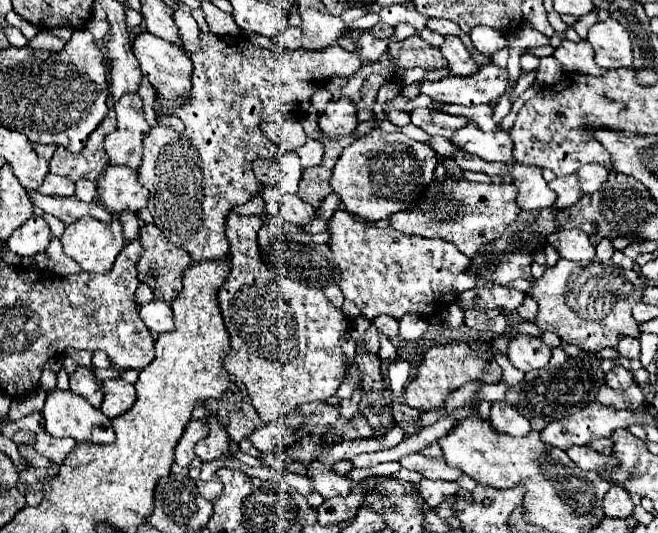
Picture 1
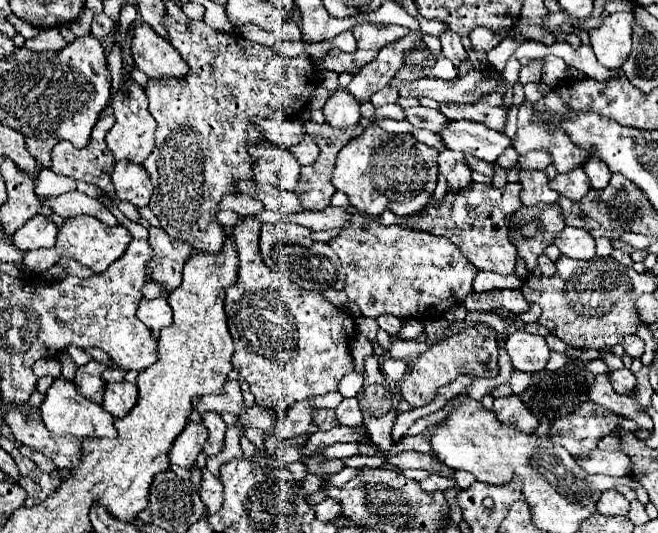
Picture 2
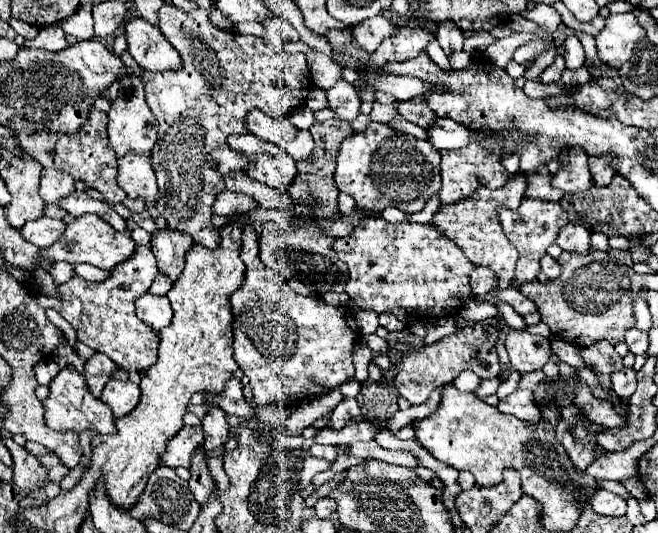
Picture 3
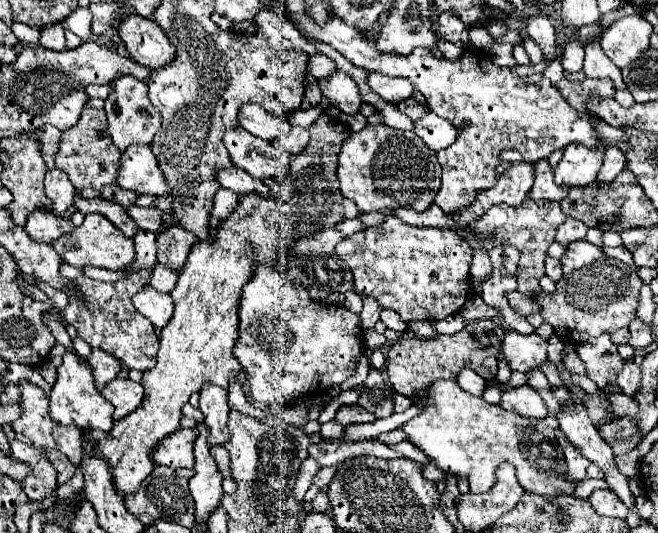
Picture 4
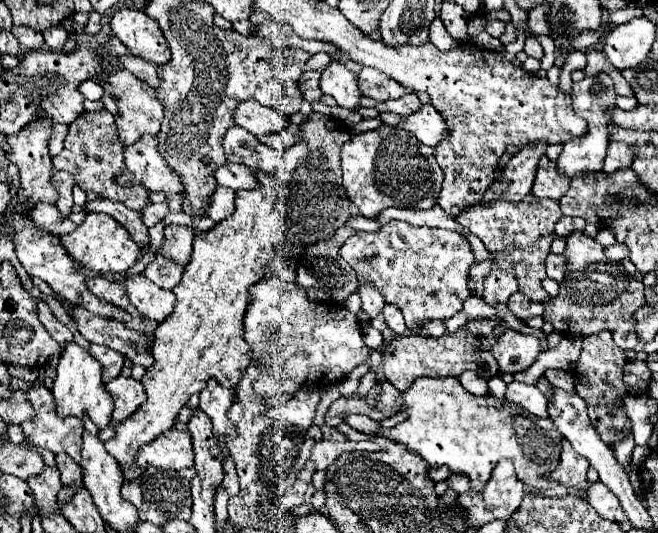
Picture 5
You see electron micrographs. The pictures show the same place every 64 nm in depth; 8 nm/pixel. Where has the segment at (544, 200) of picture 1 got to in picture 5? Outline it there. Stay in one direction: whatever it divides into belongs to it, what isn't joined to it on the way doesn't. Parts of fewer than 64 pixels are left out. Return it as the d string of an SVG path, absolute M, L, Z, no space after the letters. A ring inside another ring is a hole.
M542 156L540 164L538 164L532 192L538 198L556 198L558 200L568 190L568 184L570 184L570 178L558 172L556 162L550 160L548 156Z

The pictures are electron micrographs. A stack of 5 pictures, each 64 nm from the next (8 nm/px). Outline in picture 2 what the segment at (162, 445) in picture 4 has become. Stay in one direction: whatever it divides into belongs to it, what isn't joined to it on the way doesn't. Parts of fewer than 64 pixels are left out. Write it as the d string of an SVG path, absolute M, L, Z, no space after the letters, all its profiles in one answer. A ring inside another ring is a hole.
M188 422L186 428L182 430L182 434L174 440L170 452L168 452L168 460L170 466L182 466L182 468L190 468L196 460L196 456L202 450L202 444L206 442L208 430L202 422L194 424Z

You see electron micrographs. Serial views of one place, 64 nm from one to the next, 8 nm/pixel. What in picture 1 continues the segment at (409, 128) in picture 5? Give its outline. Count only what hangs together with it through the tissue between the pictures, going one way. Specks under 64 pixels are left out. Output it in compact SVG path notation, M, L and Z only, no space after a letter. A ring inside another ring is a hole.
M468 120L466 126L458 128L452 134L452 144L458 150L464 150L488 162L510 162L512 160L512 138L508 136L508 132L500 128L496 128L494 132L484 132L472 120Z

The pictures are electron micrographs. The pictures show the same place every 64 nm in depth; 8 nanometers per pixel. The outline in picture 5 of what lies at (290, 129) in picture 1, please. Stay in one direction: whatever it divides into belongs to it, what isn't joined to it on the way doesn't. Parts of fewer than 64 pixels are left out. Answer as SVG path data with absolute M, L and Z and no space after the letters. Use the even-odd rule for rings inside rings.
M246 100L238 104L234 112L234 122L246 128L250 134L262 136L262 134L284 130L288 124L288 118L268 106L258 104L256 100Z

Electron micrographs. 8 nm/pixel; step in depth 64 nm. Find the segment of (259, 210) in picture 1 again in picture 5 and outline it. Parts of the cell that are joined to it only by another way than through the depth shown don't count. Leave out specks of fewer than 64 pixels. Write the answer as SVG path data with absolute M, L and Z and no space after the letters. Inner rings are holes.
M216 186L204 214L218 224L218 222L226 220L232 212L234 212L234 190L224 188L224 186Z

